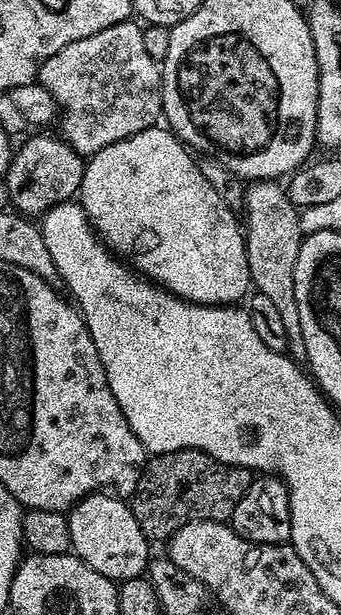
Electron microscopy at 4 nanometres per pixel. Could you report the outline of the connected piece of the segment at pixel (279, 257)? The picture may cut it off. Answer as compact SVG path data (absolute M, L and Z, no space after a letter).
M255 180L246 187L241 207L241 226L245 231L251 284L280 313L287 333L287 350L295 360L303 360L307 356L301 332L301 312L297 312L297 292L293 284L297 252L305 237L299 226L299 216L300 211L289 200L286 189L278 181Z

